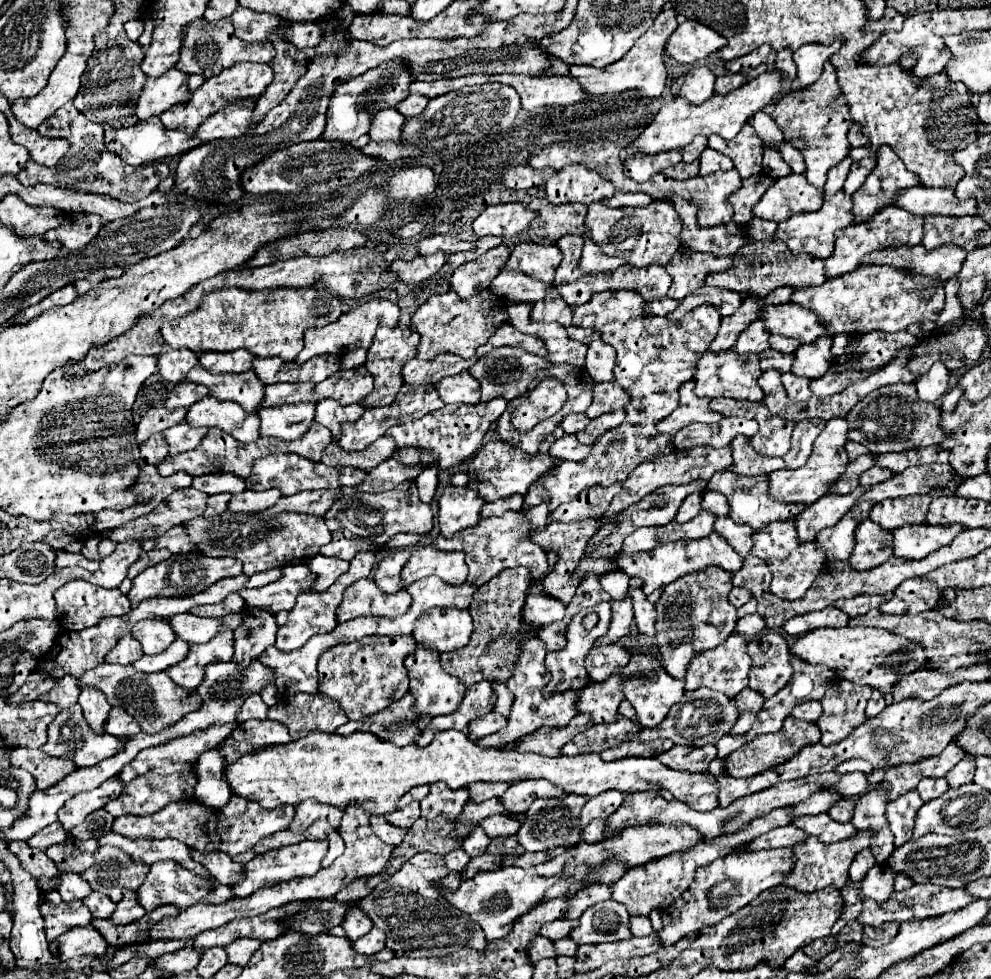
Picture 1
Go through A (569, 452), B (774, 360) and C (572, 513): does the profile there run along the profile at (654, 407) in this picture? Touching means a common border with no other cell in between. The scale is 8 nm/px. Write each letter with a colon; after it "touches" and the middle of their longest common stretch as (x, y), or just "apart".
A: touches (575, 460)
B: apart
C: touches (583, 489)

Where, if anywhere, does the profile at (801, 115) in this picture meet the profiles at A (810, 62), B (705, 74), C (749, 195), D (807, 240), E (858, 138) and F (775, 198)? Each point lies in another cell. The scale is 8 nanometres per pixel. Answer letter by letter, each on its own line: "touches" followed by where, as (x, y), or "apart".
A: touches (815, 81)
B: apart
C: apart
D: touches (830, 168)
E: touches (847, 134)
F: touches (811, 183)

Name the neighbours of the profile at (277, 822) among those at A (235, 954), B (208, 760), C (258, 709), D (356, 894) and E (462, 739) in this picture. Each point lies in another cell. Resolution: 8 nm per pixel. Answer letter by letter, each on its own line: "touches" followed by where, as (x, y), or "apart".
A: apart
B: touches (226, 804)
C: apart
D: apart
E: touches (258, 803)

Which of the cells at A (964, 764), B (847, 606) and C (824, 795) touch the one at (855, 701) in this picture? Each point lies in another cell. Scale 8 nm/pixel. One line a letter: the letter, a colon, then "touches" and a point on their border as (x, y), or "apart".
A: apart
B: apart
C: apart

